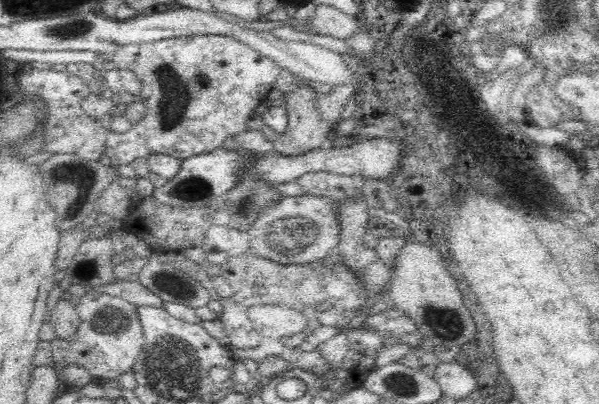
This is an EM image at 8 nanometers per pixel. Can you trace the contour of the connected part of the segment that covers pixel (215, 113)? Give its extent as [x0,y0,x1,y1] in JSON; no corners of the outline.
[105,33,282,179]

